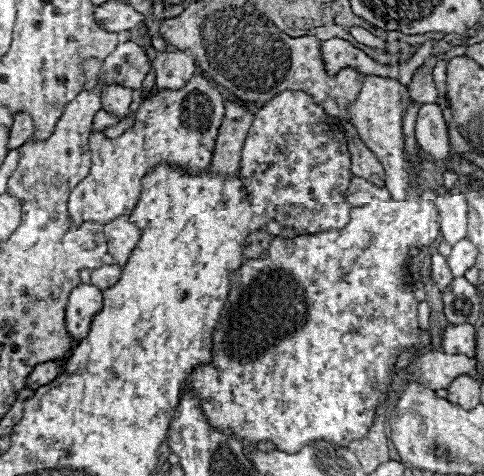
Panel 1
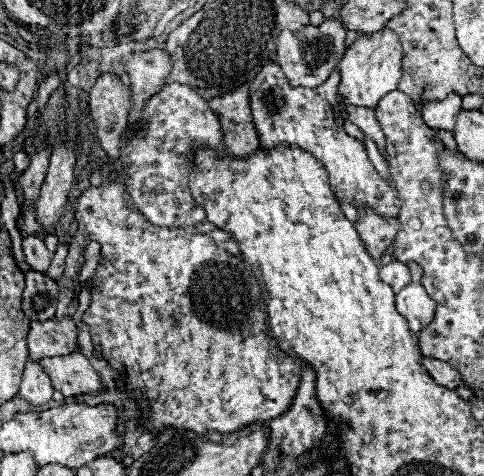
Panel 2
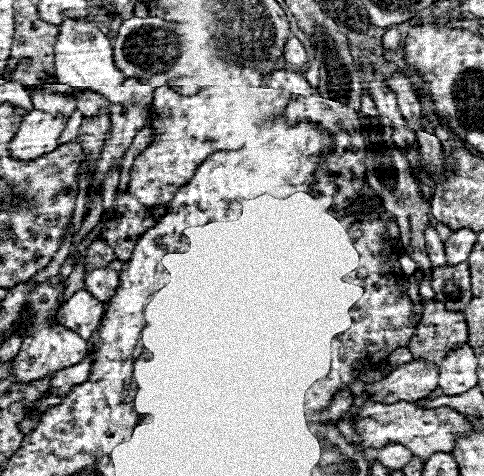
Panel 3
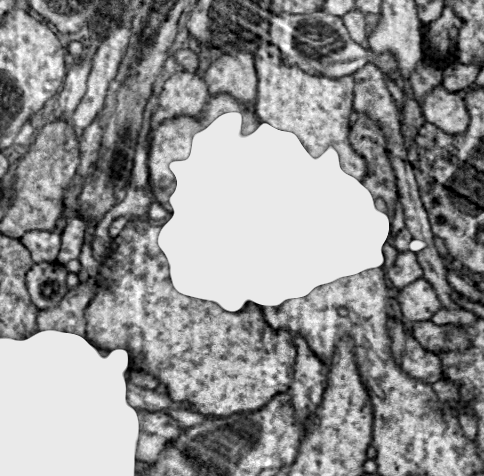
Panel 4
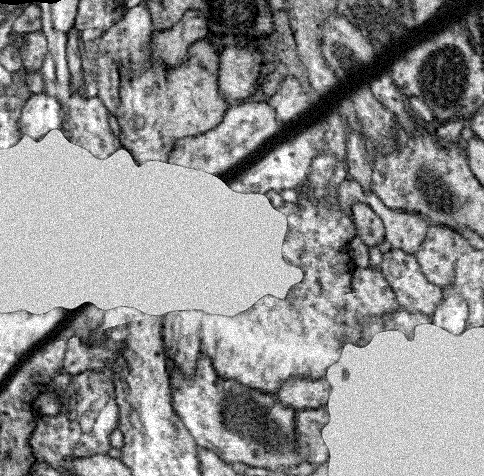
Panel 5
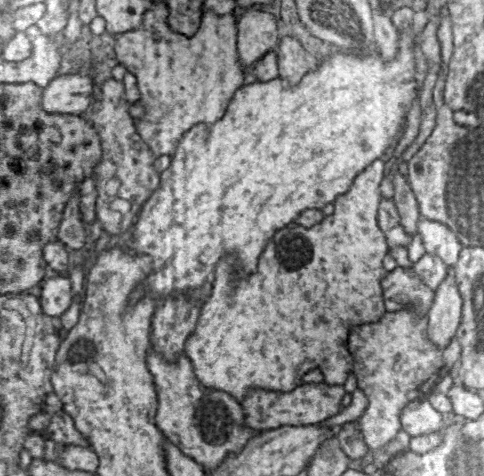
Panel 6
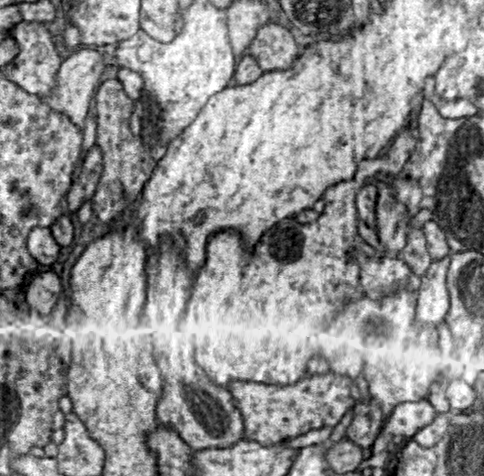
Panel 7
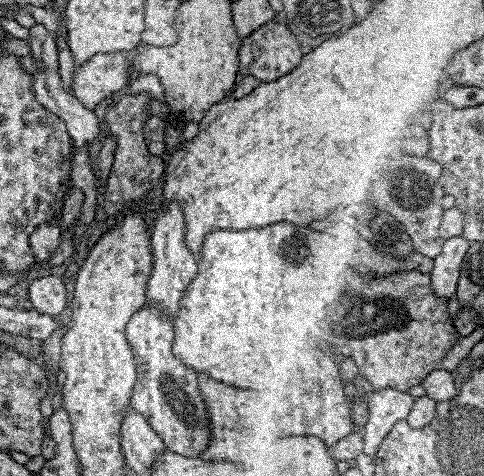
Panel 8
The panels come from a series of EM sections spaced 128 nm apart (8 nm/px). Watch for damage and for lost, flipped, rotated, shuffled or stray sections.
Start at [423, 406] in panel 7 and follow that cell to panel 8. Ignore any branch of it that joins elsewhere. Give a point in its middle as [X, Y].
[387, 408]

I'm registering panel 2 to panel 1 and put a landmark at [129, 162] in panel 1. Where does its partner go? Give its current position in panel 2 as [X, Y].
[341, 160]

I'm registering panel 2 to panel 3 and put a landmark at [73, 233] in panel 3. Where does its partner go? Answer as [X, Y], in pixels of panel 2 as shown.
[427, 222]

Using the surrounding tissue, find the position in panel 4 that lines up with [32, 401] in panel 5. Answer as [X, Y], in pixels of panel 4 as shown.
[466, 415]

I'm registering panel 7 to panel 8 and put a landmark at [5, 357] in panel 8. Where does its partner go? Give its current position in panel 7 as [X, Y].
[19, 346]

